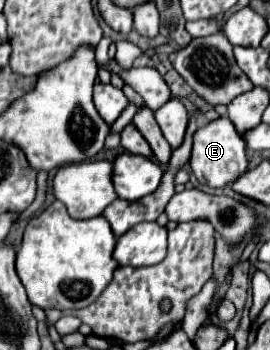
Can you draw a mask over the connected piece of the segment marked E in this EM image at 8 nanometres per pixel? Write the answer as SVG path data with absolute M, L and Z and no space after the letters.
M220 117L216 121L210 121L208 125L200 127L194 133L190 167L192 167L194 177L208 187L224 187L224 185L236 181L246 171L246 167L248 167L246 143L238 135L238 131L234 131L234 125L230 123L228 117Z

